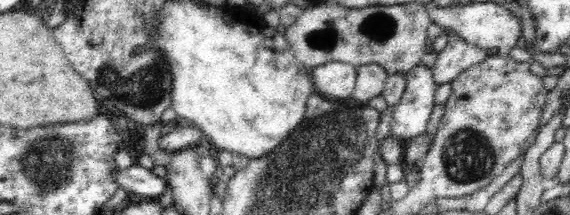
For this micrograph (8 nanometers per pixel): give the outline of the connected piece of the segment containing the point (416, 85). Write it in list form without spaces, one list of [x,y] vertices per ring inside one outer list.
[[[419,63],[406,76],[406,89],[394,109],[389,135],[400,141],[425,133],[433,112],[434,96],[438,89],[430,68]]]

